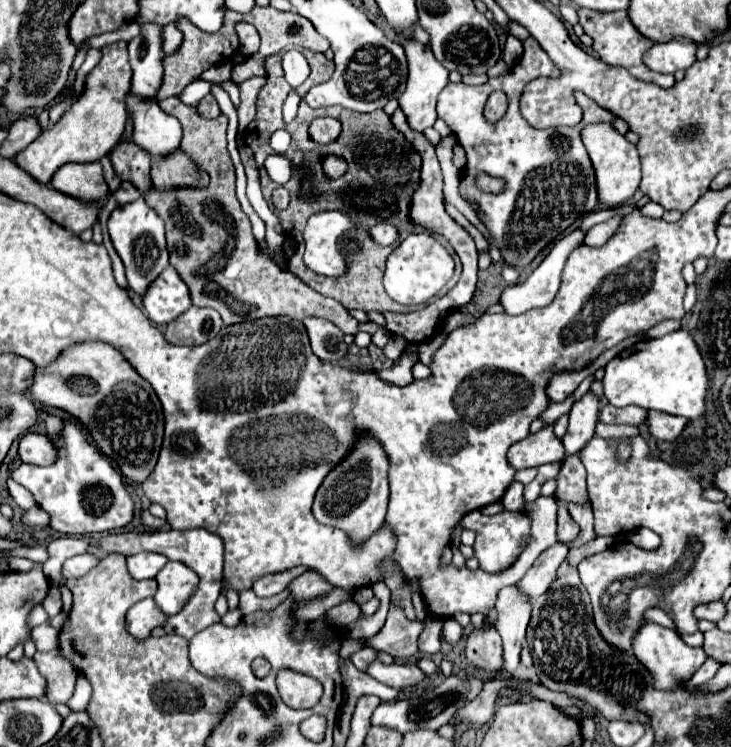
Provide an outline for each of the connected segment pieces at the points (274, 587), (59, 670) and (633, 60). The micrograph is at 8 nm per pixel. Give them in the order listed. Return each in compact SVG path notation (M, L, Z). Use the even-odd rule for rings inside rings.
M298 566L298 568L292 568L292 570L282 572L282 574L266 574L266 576L258 578L258 580L252 584L252 588L254 588L254 592L256 592L258 596L274 596L274 594L282 592L294 578L302 576L304 570L308 572L308 570L312 570L312 568L308 568L308 566Z
M36 652L34 662L40 674L48 678L48 698L46 700L50 704L68 702L72 698L74 682L76 682L76 680L70 680L70 664L48 664L46 652Z
M578 8L578 20L584 28L584 32L594 40L592 48L598 52L600 60L610 64L610 66L624 66L632 76L640 78L640 80L648 80L648 82L654 82L662 88L668 88L674 84L674 76L670 74L658 74L658 72L652 72L644 66L642 62L642 54L644 50L648 50L654 42L648 40L646 36L642 36L634 24L630 22L628 14L626 12L608 12L608 14L600 14L600 12L594 12L594 10L588 10L588 8Z

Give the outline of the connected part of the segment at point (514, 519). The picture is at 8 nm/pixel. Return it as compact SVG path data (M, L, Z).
M470 512L460 520L460 526L464 529L476 530L476 558L480 560L480 568L486 572L500 572L508 568L520 554L520 542L530 542L530 520L522 512L500 512L496 516L484 516L482 512Z

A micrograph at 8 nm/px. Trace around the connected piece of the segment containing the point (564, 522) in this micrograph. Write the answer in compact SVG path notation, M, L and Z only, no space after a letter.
M564 502L558 504L558 540L562 542L572 542L572 538L576 538L576 522L572 520L572 516L568 514L568 508Z

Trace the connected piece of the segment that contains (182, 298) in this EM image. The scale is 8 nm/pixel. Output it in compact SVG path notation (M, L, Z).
M168 266L168 270L164 270L156 282L152 282L142 300L146 314L154 324L168 324L192 306L188 286L172 266Z

